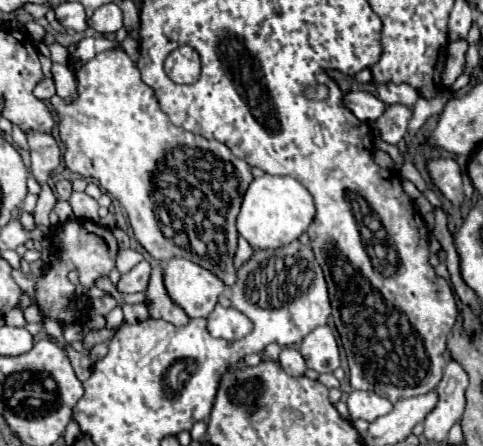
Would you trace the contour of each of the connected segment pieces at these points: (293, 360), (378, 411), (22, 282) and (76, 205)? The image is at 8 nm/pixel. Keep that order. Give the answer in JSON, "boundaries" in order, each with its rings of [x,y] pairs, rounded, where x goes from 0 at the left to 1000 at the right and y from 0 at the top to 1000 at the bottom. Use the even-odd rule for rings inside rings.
{"boundaries":[[[[596,776],[596,780],[584,780],[580,816],[584,816],[584,825],[588,825],[600,843],[609,843],[609,848],[629,843],[629,834],[634,834],[634,816],[629,816],[625,794],[621,794],[613,780],[600,780],[600,776]]],[[[729,879],[716,897],[729,937],[749,937],[774,946],[778,937],[803,928],[812,919],[812,901],[787,892],[778,879]]],[[[27,603],[25,621],[41,641],[43,650],[60,661],[64,673],[72,677],[70,659],[75,652],[75,632],[64,623],[56,623],[43,603]]],[[[153,430],[145,444],[145,462],[153,480],[161,480],[161,489],[203,498],[203,453],[186,444],[178,430]]]]}

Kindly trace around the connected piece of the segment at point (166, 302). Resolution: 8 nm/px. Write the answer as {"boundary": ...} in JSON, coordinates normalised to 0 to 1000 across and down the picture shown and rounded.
{"boundary":[[[331,592],[315,601],[302,659],[306,659],[306,691],[311,691],[315,713],[335,713],[356,726],[381,726],[381,717],[389,717],[385,700],[369,682],[360,682],[356,668],[348,664],[344,641],[340,641],[340,605]]]}

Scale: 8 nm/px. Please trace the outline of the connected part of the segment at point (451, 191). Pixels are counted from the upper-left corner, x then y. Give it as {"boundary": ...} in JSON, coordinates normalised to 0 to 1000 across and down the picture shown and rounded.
{"boundary":[[[907,354],[886,368],[890,395],[899,413],[911,422],[911,430],[940,457],[952,462],[961,448],[957,430],[957,390],[952,372],[936,354]]]}

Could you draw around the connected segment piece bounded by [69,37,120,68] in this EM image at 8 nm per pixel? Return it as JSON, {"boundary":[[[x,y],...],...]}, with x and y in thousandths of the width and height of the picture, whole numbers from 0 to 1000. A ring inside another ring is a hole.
{"boundary":[[[178,83],[170,87],[170,94],[161,94],[161,108],[157,117],[149,117],[143,130],[149,137],[149,148],[161,152],[170,148],[170,135],[186,135],[199,126],[199,121],[226,112],[238,105],[244,105],[248,99],[238,90],[217,85],[217,96],[197,96],[193,83]]]}

